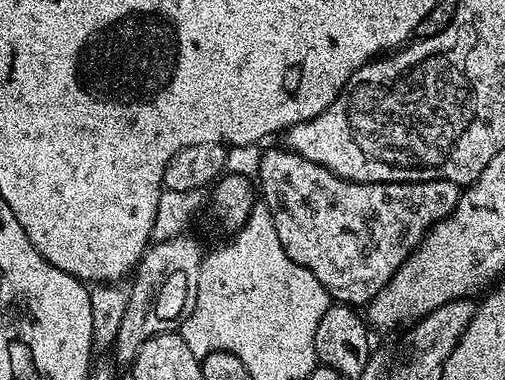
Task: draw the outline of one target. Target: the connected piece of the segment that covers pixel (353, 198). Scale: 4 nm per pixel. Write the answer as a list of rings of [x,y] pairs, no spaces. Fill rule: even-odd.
[[[287,147],[263,150],[258,172],[259,179],[259,196],[262,198],[263,204],[267,205],[270,215],[274,219],[274,231],[278,231],[278,239],[281,241],[286,255],[290,255],[290,259],[294,259],[294,263],[306,267],[306,271],[310,271],[314,275],[314,279],[318,279],[318,283],[322,283],[322,287],[328,290],[328,296],[333,302],[353,307],[367,306],[374,295],[378,295],[378,291],[382,291],[382,287],[386,287],[386,283],[390,283],[390,279],[396,274],[398,267],[402,267],[402,263],[412,254],[412,250],[418,248],[422,238],[428,234],[428,230],[433,225],[437,225],[441,219],[450,215],[450,211],[458,203],[462,192],[461,186],[449,181],[348,181],[344,177],[334,175],[329,169],[318,163],[310,163],[310,159],[302,159],[302,155],[292,152]]]

